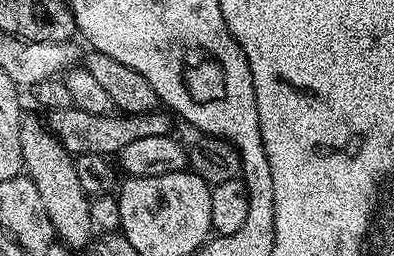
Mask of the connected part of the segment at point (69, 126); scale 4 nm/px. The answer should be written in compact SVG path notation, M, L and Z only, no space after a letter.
M71 105L65 110L48 111L47 125L49 131L63 144L63 148L67 148L69 154L117 156L120 155L124 146L131 144L131 140L140 140L142 136L163 136L170 133L174 129L172 127L174 119L168 113L165 113L166 115L161 113L165 112L127 115L120 112L96 114L95 112L83 112Z

